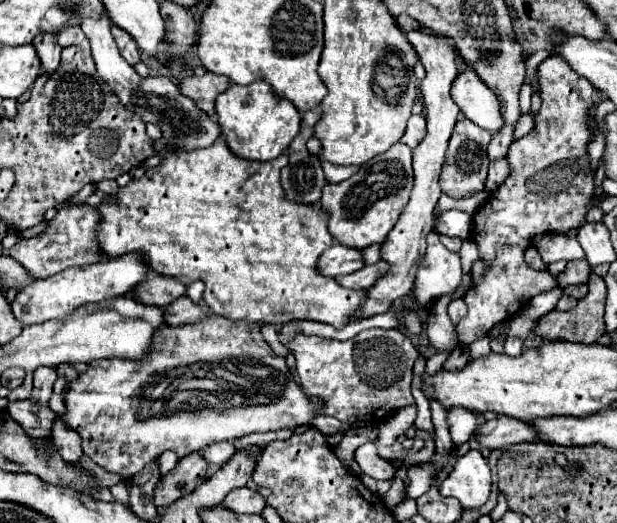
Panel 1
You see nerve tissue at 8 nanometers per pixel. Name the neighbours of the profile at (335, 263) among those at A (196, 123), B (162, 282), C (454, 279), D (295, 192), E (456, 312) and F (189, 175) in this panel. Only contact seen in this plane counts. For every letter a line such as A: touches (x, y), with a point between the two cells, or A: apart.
A: apart
B: apart
C: apart
D: apart
E: apart
F: touches (317, 263)

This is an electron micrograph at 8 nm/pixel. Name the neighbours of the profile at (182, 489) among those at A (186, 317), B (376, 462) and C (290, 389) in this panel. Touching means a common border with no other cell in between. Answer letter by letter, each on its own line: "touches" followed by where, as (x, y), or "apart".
A: apart
B: apart
C: touches (189, 453)

